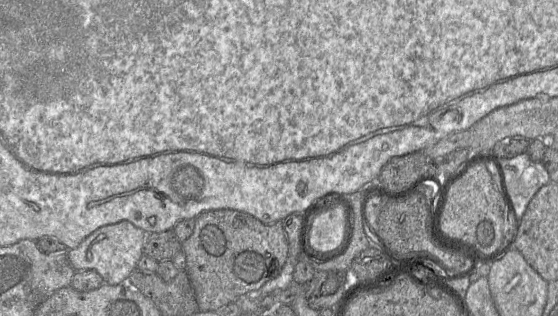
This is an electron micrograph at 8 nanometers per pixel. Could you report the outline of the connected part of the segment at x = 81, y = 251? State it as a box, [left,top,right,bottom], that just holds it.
[67,220,147,284]

